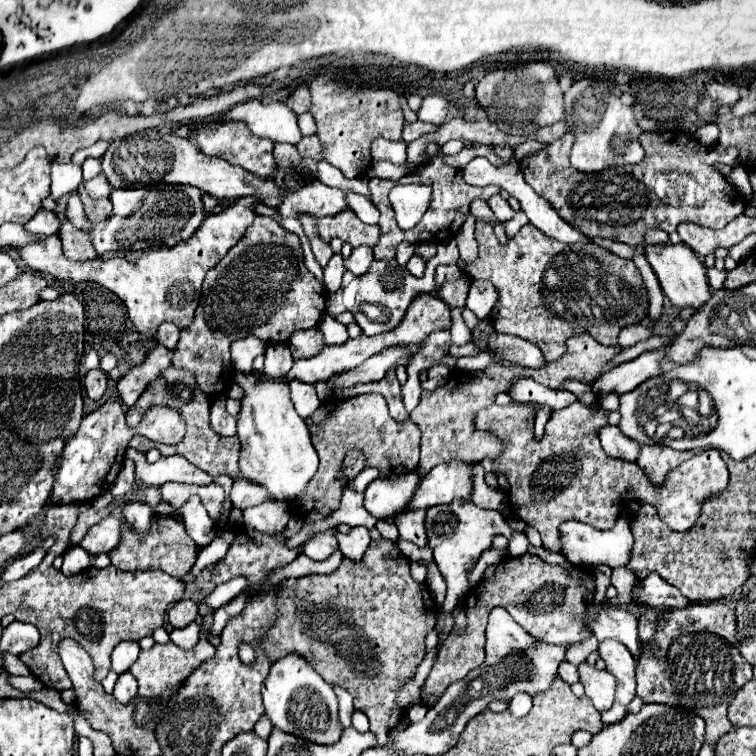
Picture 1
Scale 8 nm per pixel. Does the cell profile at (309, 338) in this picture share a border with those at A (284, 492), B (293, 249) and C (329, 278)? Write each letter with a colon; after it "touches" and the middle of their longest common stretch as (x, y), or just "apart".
A: touches (290, 350)
B: touches (299, 329)
C: apart

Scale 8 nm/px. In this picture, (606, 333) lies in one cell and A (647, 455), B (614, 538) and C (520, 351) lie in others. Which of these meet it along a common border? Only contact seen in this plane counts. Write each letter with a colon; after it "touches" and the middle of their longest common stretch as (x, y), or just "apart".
A: apart
B: apart
C: touches (523, 339)

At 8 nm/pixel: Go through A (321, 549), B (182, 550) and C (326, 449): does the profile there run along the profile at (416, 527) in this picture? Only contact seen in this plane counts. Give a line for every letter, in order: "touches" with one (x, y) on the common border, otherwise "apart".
A: apart
B: apart
C: apart

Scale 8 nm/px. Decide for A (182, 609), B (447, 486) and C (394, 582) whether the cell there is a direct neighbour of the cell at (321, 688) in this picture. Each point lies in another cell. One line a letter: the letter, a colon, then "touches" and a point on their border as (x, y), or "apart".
A: apart
B: apart
C: touches (308, 663)

